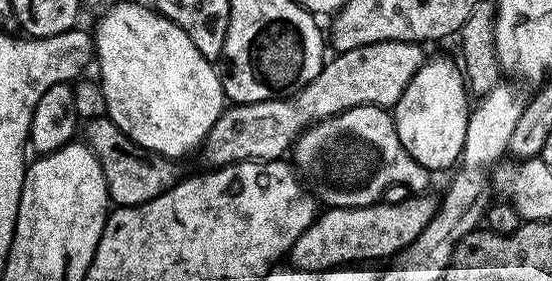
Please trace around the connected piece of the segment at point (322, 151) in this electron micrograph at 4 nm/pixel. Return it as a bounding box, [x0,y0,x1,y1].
[290,107,430,208]

